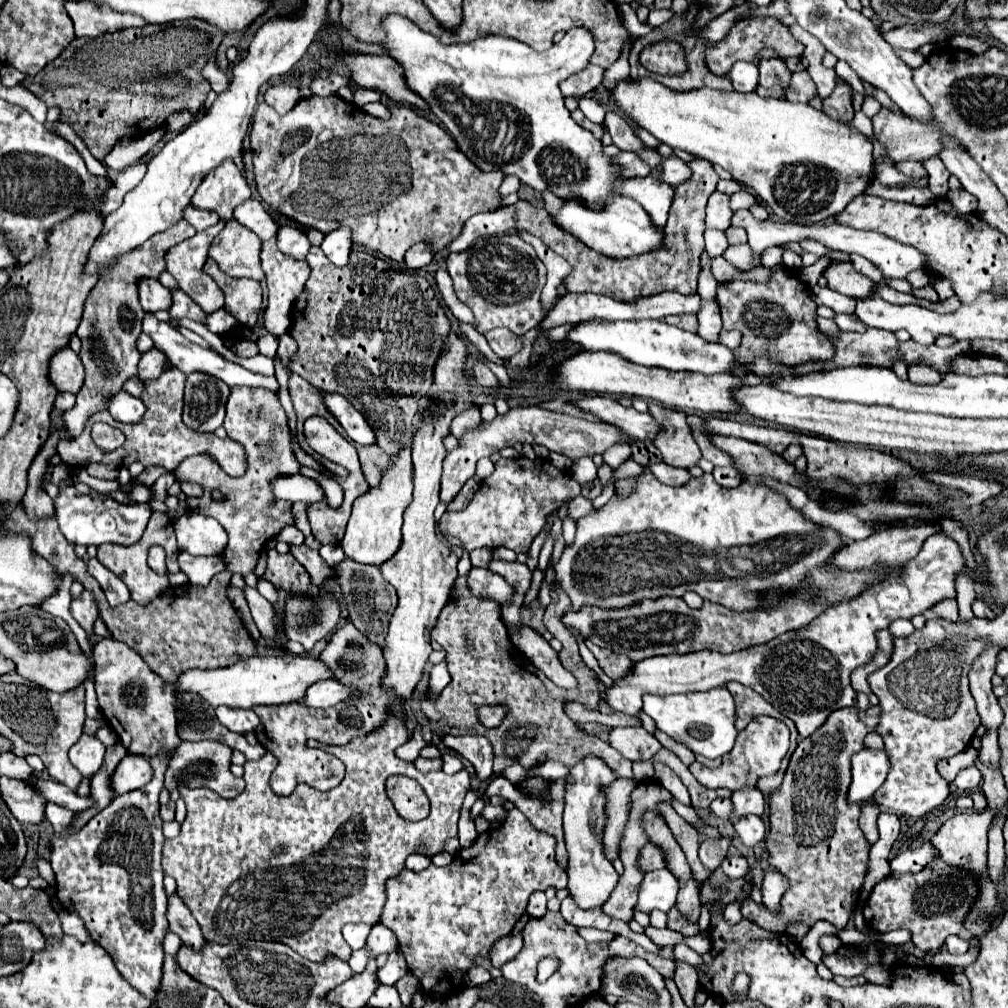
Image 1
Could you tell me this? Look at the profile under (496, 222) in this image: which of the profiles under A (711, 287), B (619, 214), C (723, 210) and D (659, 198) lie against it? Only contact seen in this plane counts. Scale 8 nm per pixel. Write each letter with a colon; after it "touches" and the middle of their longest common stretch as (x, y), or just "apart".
A: touches (700, 271)
B: touches (601, 252)
C: touches (705, 208)
D: touches (670, 206)

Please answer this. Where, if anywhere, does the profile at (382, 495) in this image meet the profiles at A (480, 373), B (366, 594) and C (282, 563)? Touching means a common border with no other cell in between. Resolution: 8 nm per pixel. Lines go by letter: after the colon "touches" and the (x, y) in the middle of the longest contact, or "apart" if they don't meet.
A: apart
B: touches (361, 563)
C: apart

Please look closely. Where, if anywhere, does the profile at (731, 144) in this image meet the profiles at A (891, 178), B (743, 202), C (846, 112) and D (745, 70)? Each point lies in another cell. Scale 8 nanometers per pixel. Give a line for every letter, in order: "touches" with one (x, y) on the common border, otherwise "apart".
A: touches (873, 158)
B: touches (752, 193)
C: touches (834, 118)
D: touches (743, 92)

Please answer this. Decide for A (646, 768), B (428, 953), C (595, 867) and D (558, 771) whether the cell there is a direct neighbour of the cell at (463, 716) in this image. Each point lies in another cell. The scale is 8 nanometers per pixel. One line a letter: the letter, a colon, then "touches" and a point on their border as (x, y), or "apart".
A: touches (631, 770)
B: apart
C: touches (600, 758)
D: touches (560, 762)

